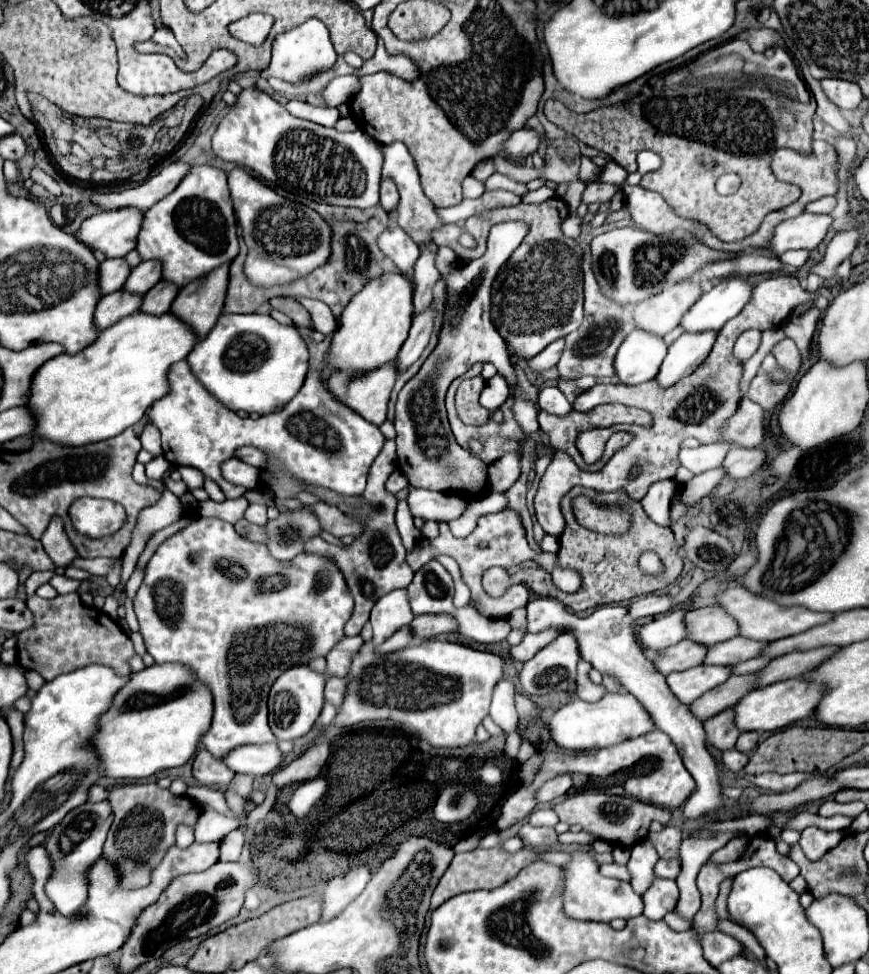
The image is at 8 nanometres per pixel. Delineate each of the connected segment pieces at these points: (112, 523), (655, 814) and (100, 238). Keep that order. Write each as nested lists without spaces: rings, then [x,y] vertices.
[[[83,497],[71,505],[71,521],[79,533],[99,539],[121,529],[125,523],[125,509],[107,499]]]
[[[579,791],[571,797],[565,797],[555,805],[555,813],[559,815],[561,821],[569,825],[581,825],[583,831],[591,833],[595,839],[603,839],[611,845],[623,845],[623,847],[633,847],[635,843],[643,841],[653,821],[659,821],[661,825],[667,825],[671,821],[671,811],[663,807],[641,803],[631,797],[605,795],[599,791]]]
[[[135,207],[101,211],[83,221],[81,229],[77,231],[77,239],[83,241],[91,249],[99,249],[105,257],[125,257],[129,251],[133,251],[137,247],[137,235],[139,235],[139,227],[143,223],[143,215],[145,215],[145,211],[137,211]]]

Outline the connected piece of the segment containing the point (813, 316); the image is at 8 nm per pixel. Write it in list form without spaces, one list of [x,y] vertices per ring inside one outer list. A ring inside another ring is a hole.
[[[811,309],[807,311],[807,315],[799,317],[799,321],[787,321],[783,325],[783,331],[787,337],[791,337],[799,351],[801,351],[801,361],[809,359],[809,351],[811,351],[811,341],[813,341],[813,335],[815,335],[815,329],[817,329],[817,321],[819,321],[819,309]]]

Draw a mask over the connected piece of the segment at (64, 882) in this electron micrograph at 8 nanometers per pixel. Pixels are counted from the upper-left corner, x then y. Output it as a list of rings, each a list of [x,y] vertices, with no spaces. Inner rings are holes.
[[[107,801],[85,803],[73,809],[47,837],[45,849],[53,859],[55,873],[49,879],[45,891],[61,915],[69,917],[77,913],[81,905],[87,901],[87,871],[91,863],[95,863],[101,857],[109,827],[111,827],[111,805]]]

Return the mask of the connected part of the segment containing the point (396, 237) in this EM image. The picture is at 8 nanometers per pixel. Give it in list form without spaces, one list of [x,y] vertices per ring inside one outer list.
[[[397,209],[389,213],[389,227],[379,235],[377,243],[383,255],[389,255],[389,259],[399,267],[399,271],[405,271],[407,275],[413,273],[413,265],[419,257],[419,247],[397,225]]]

